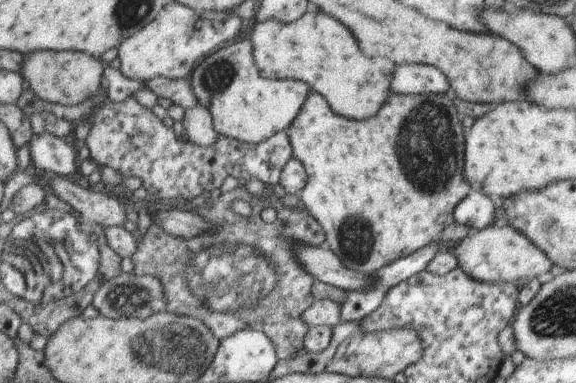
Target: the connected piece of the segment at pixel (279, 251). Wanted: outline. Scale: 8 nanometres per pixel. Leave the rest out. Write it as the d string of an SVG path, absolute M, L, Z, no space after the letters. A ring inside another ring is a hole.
M240 183L236 188L228 193L220 194L211 206L198 207L186 202L181 207L183 211L193 211L199 213L203 219L209 223L217 225L217 229L209 229L199 237L193 239L183 239L183 237L173 237L161 227L155 217L159 211L169 209L171 205L157 204L148 208L148 213L152 216L152 224L148 227L143 238L138 241L138 251L133 255L133 272L140 276L158 277L166 289L168 299L167 311L178 316L197 318L213 331L213 336L222 341L231 337L235 333L246 329L263 331L272 339L279 360L295 358L304 351L307 333L310 331L309 325L303 323L303 315L315 303L314 287L315 275L295 259L295 245L305 243L311 247L326 246L326 233L323 227L310 215L304 205L289 209L284 207L280 199L273 193L273 186L264 184L261 197L255 197ZM237 199L244 199L251 204L251 215L243 217L233 211L233 203ZM272 207L276 213L274 223L267 226L261 219L261 211Z

